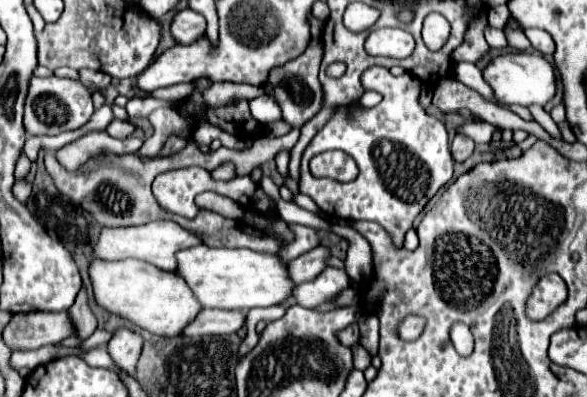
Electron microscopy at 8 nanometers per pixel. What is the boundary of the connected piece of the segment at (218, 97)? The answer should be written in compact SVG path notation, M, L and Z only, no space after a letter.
M212 83L210 89L204 91L204 101L210 107L224 107L234 99L256 99L264 95L264 87L260 85L240 85L240 83Z

